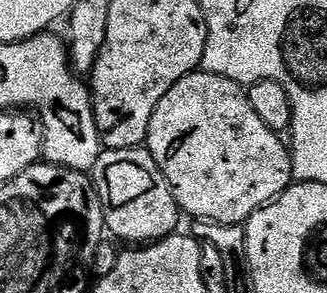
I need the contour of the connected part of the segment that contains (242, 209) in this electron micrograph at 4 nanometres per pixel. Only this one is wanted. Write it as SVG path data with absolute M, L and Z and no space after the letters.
M201 69L186 75L156 105L144 144L156 165L164 173L179 208L194 221L245 224L252 213L278 198L294 179L290 148L279 132L268 129L252 109L247 88L228 77Z

